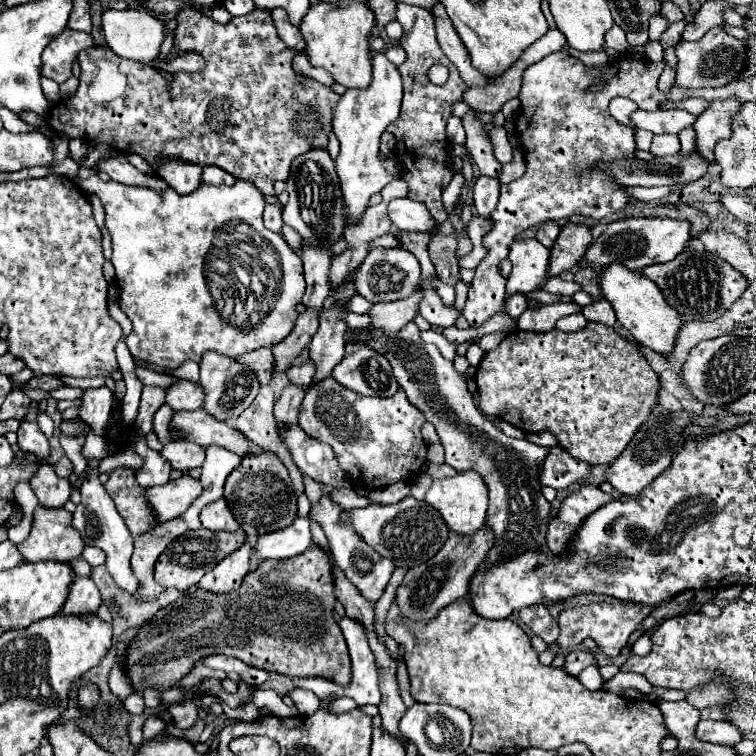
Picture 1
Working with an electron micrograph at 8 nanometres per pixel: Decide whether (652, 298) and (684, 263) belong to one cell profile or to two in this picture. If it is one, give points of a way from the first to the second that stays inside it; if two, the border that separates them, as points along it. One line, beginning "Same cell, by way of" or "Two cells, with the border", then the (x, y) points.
Two cells, with the border (641, 272), (658, 285), (668, 305), (680, 314), (683, 322)

